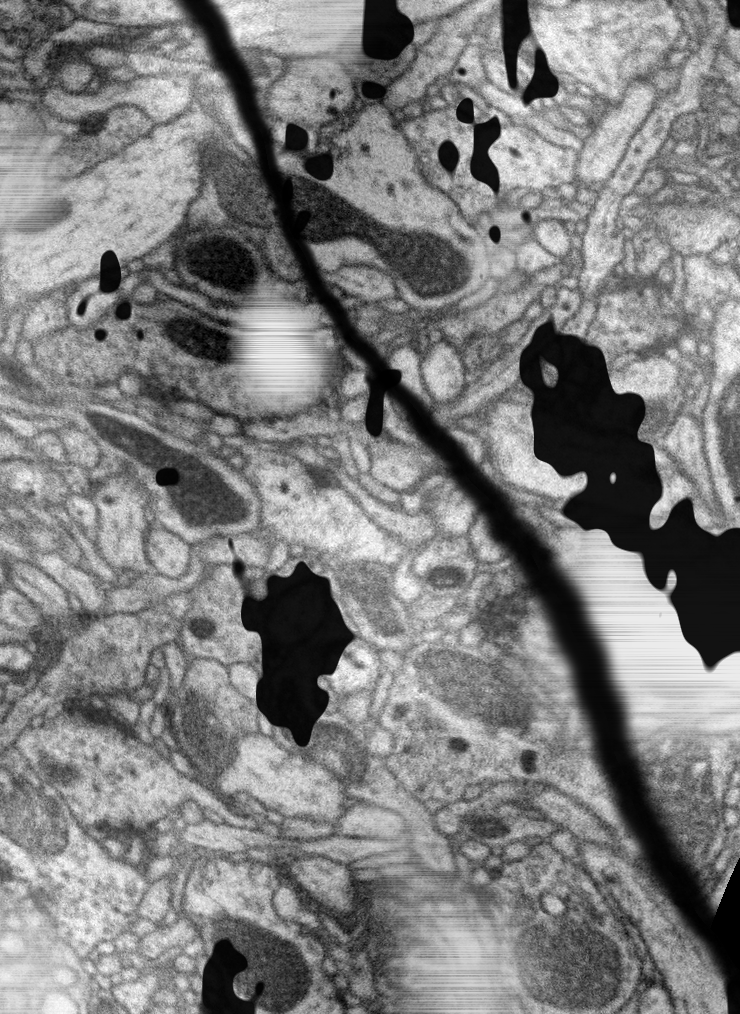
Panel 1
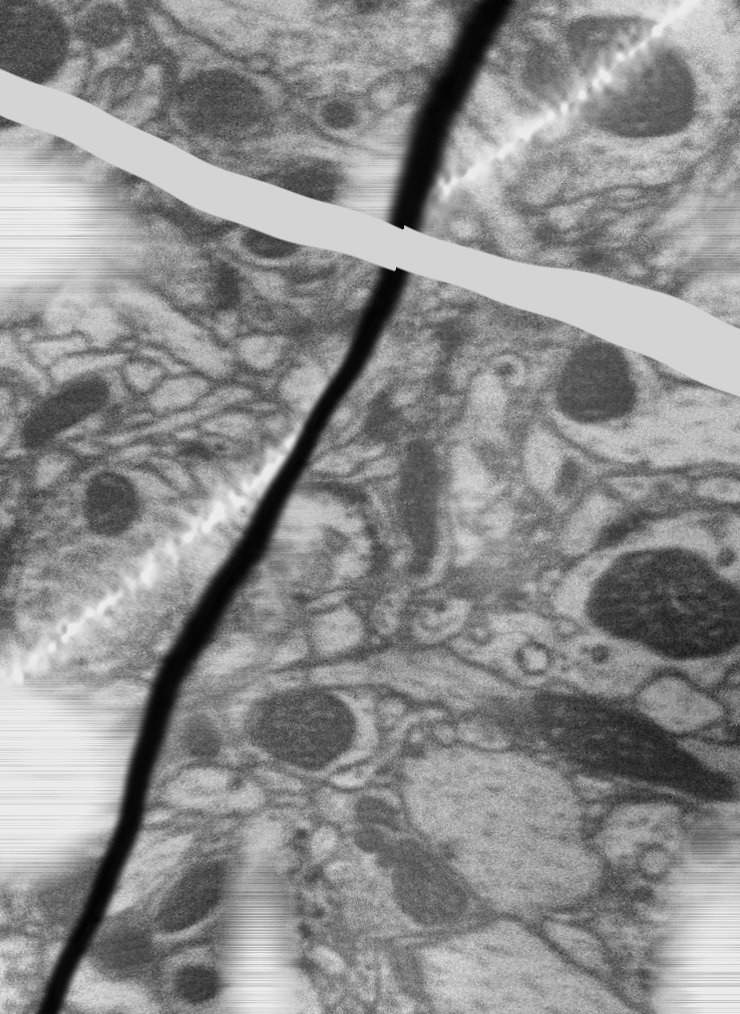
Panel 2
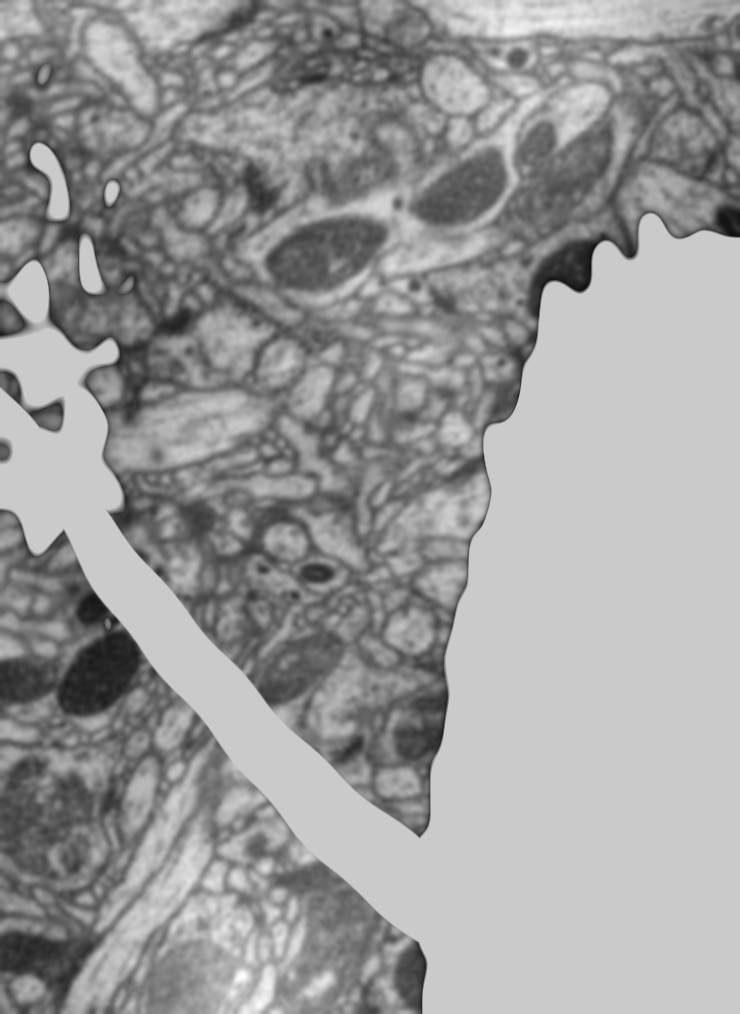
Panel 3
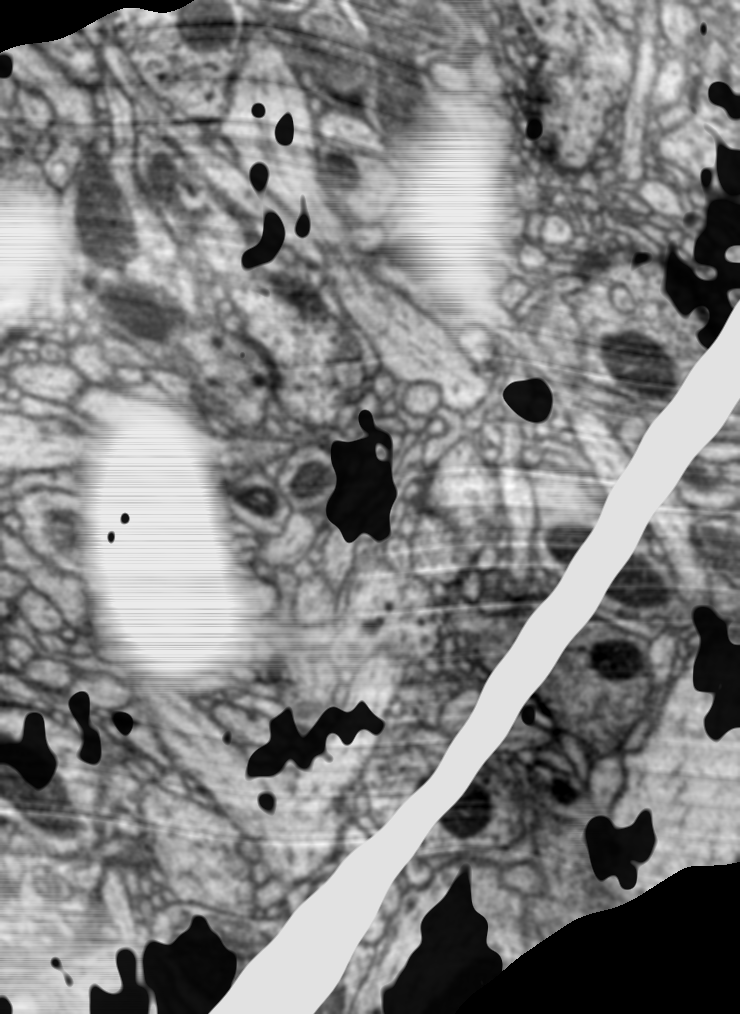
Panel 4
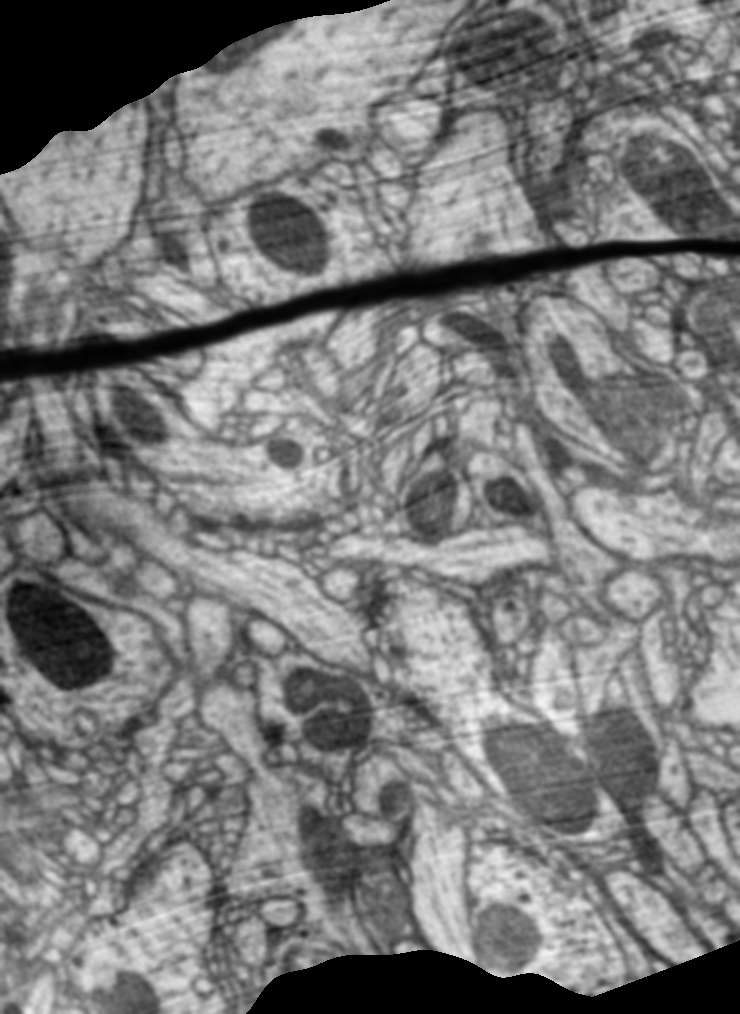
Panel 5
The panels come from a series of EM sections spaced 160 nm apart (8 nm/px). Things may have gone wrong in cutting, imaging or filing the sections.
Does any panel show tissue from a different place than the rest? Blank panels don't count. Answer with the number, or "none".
2

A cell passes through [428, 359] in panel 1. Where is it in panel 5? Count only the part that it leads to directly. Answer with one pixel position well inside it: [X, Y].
[268, 637]

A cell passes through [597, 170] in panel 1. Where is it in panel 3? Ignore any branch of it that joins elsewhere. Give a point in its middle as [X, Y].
[108, 45]

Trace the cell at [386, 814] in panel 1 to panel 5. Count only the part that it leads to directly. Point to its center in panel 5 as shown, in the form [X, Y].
[659, 343]

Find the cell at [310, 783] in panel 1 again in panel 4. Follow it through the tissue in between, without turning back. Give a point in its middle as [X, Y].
[296, 816]

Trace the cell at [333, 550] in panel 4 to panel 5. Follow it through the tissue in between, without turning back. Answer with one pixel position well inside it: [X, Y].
[393, 465]

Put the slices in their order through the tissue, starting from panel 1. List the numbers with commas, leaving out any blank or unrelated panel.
1, 3, 4, 5

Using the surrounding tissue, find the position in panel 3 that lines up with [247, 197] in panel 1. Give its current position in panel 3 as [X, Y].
[552, 206]

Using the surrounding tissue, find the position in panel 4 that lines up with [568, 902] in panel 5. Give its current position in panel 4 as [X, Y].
[152, 73]

